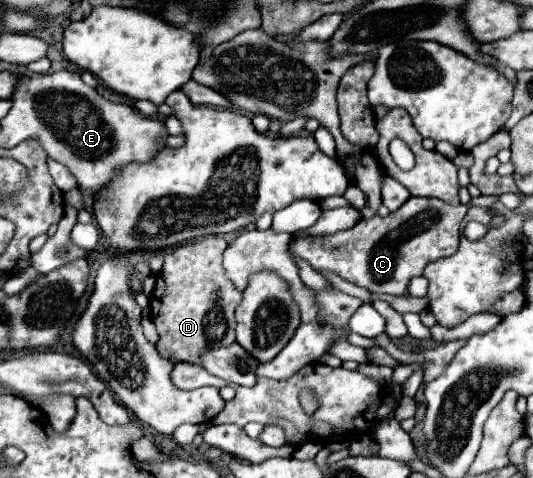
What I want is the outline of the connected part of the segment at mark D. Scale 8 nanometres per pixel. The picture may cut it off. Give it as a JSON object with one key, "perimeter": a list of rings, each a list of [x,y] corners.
{"perimeter":[[[206,236],[196,242],[176,246],[164,258],[164,268],[156,276],[156,288],[150,294],[152,322],[158,330],[158,352],[170,362],[188,362],[200,366],[200,354],[210,346],[230,346],[234,340],[234,310],[242,300],[224,276],[222,252],[226,240],[222,236]]]}

